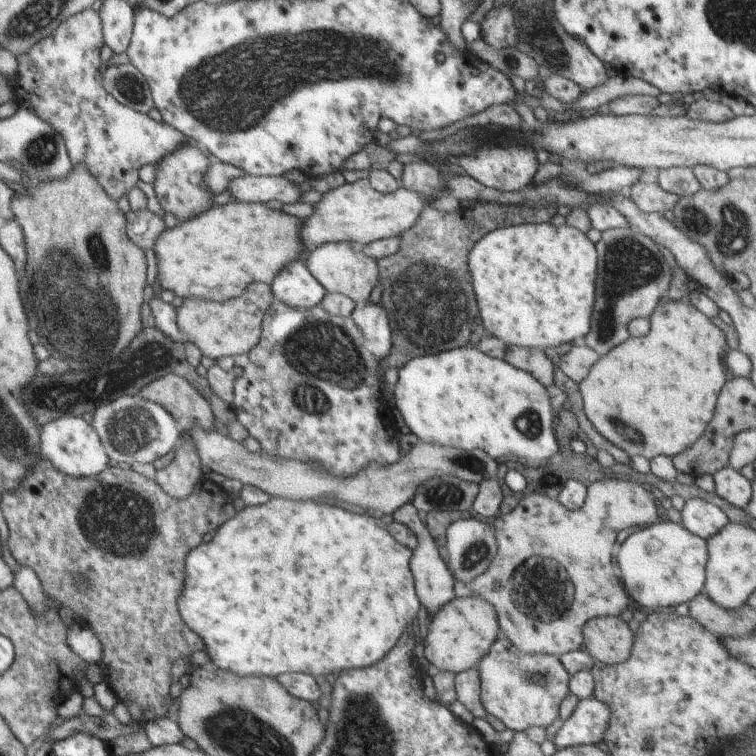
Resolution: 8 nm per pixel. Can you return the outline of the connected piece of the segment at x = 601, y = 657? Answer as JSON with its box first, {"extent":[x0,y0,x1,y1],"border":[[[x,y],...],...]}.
{"extent":[583,616,634,664],"border":[[[619,616],[594,618],[583,630],[584,646],[589,654],[602,664],[625,663],[634,646],[634,634]]]}

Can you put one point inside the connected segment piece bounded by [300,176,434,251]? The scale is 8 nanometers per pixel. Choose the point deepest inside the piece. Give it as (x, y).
(356, 213)

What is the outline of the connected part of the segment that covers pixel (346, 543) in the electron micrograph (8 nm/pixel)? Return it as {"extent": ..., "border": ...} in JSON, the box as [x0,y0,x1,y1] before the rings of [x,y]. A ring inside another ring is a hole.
{"extent":[178,497,420,676],"border":[[[272,497],[266,504],[250,505],[223,522],[212,534],[210,542],[200,543],[186,557],[186,580],[182,594],[178,596],[178,612],[185,624],[196,632],[206,644],[211,656],[211,666],[232,670],[238,676],[278,676],[282,672],[306,672],[312,676],[324,676],[330,672],[370,668],[386,658],[396,642],[417,622],[420,604],[411,569],[413,550],[394,538],[390,526],[373,516],[354,514],[341,506],[318,506],[314,500],[292,502],[282,497]]]}

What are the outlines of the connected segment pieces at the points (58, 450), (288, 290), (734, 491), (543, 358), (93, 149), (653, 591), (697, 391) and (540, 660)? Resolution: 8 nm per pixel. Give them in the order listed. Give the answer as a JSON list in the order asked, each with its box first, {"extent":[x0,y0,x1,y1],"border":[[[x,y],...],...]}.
[{"extent":[40,416,110,478],"border":[[[63,416],[48,422],[40,428],[40,454],[46,461],[52,462],[62,474],[74,478],[90,477],[101,474],[109,466],[110,458],[104,452],[102,440],[96,429],[83,417]]]},{"extent":[271,261,327,310],"border":[[[302,261],[284,266],[272,282],[271,288],[275,300],[298,310],[316,308],[327,295],[324,287],[310,274]]]},{"extent":[713,467,753,509],"border":[[[724,467],[713,473],[715,493],[732,506],[745,509],[753,495],[751,482],[740,471]]]},{"extent":[504,346,554,388],"border":[[[507,346],[504,360],[530,372],[545,388],[554,384],[554,364],[539,348]]]},{"extent":[12,8,188,202],"border":[[[90,8],[78,14],[74,13],[68,16],[48,38],[44,38],[44,42],[34,44],[34,48],[22,56],[16,56],[20,78],[17,76],[12,81],[12,86],[16,94],[16,103],[22,108],[34,110],[38,118],[42,118],[62,136],[71,168],[76,168],[78,164],[86,164],[90,174],[104,188],[104,192],[118,202],[136,186],[139,180],[138,172],[143,166],[154,165],[162,158],[170,156],[176,148],[188,142],[188,137],[164,121],[157,122],[148,114],[120,104],[107,92],[99,68],[102,64],[100,50],[104,43],[102,20],[98,16],[98,11]]]},{"extent":[615,517,709,611],"border":[[[661,517],[657,523],[627,533],[620,545],[615,562],[621,582],[635,606],[646,611],[675,609],[704,592],[709,557],[707,540],[681,524]]]},{"extent":[579,299,728,460],"border":[[[668,299],[659,302],[649,319],[648,334],[640,338],[630,337],[601,355],[588,376],[579,382],[579,391],[585,415],[594,426],[596,414],[604,414],[636,428],[636,432],[640,432],[638,437],[644,440],[644,457],[650,460],[658,455],[673,457],[680,454],[704,434],[728,374],[722,360],[726,352],[724,332],[688,301]]]},{"extent":[477,638,571,731],"border":[[[497,638],[477,665],[480,700],[488,714],[500,718],[506,729],[525,731],[532,726],[553,729],[559,723],[560,702],[569,695],[571,674],[557,656],[523,653],[509,638]]]}]

